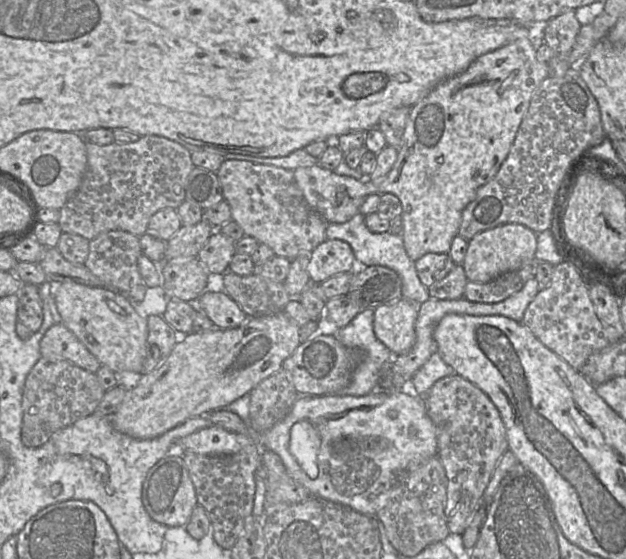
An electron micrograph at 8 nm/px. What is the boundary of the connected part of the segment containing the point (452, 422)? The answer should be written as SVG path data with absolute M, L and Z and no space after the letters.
M457 374L437 380L424 398L427 415L436 429L437 457L447 477L447 525L451 533L461 534L482 500L500 458L508 450L505 426L490 398Z

